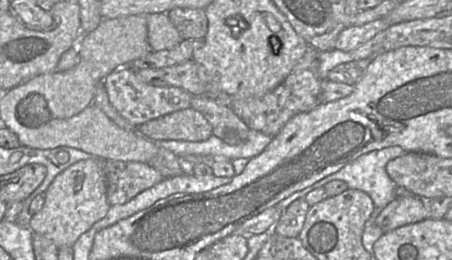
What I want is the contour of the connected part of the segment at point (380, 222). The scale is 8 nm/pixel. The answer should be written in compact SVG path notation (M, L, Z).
M398 195L380 211L376 223L386 233L426 218L429 218L429 215L425 199L418 196Z

